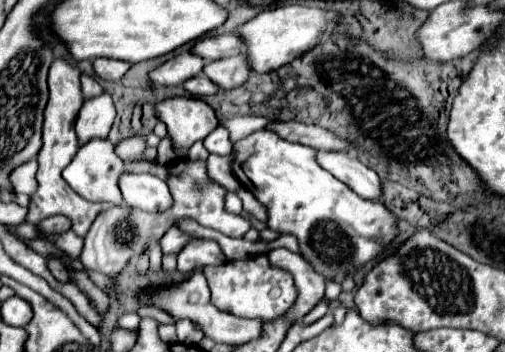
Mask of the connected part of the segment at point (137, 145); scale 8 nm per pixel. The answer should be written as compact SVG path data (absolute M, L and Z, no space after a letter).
M129 136L129 138L123 138L115 144L115 154L125 162L125 164L131 164L131 162L143 162L145 160L145 144L143 144L143 138L141 136Z

